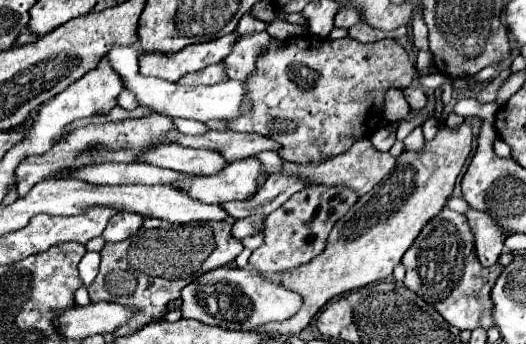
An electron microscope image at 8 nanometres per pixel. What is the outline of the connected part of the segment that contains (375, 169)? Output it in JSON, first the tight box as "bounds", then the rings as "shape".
{"bounds":[284,138,396,194],"shape":[[[364,138],[360,142],[356,142],[356,146],[352,146],[346,154],[340,154],[336,158],[330,158],[326,162],[320,164],[310,164],[310,166],[300,166],[294,162],[286,162],[284,164],[284,172],[286,174],[296,174],[308,182],[314,184],[328,184],[328,186],[348,186],[350,190],[354,190],[356,194],[366,194],[370,192],[394,166],[396,158],[390,152],[378,152],[372,148],[370,140]]]}

